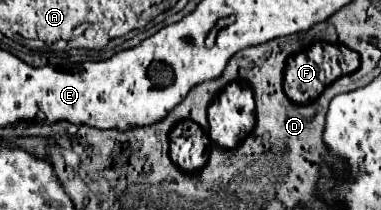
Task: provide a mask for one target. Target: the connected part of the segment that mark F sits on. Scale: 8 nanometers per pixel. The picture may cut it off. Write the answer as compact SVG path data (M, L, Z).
M311 43L303 51L289 55L285 63L285 81L283 89L293 103L307 105L309 99L315 99L325 85L333 83L341 75L349 75L359 67L359 55L339 43Z

